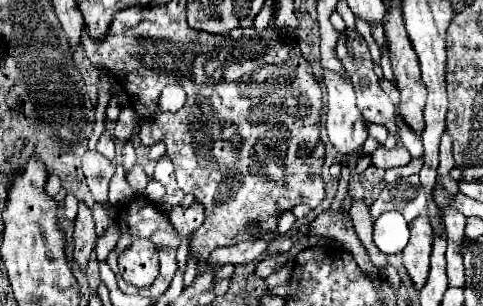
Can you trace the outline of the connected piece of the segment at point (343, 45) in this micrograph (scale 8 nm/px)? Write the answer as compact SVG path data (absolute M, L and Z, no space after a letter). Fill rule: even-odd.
M356 30L342 32L340 38L338 38L338 44L336 44L336 56L342 62L342 66L348 70L348 74L352 76L352 84L356 88L356 98L358 98L358 108L360 108L364 120L386 126L390 132L394 132L398 144L402 144L400 138L398 138L398 134L396 134L396 106L392 104L392 100L388 98L388 94L382 92L380 80L374 74L372 56L370 56L370 48L368 48L366 40Z

